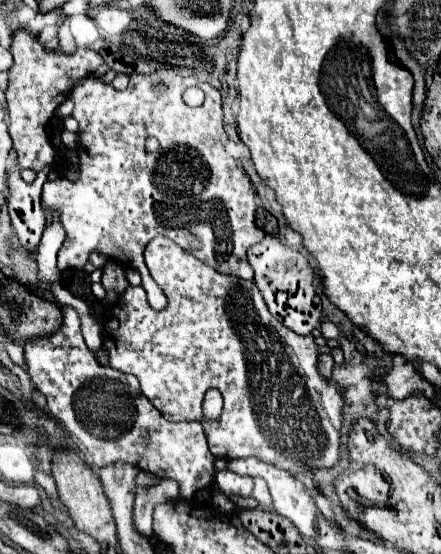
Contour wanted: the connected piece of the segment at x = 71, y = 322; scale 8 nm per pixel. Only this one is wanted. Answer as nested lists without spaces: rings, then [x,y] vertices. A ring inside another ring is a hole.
[[[61,306],[63,310],[63,326],[41,340],[29,340],[25,344],[25,360],[29,368],[29,376],[35,384],[35,388],[45,396],[49,412],[55,420],[59,420],[71,436],[77,440],[79,448],[87,454],[93,466],[103,468],[105,464],[115,464],[119,460],[129,462],[133,466],[139,466],[143,472],[151,472],[157,478],[173,478],[181,484],[179,498],[191,498],[197,490],[209,488],[215,480],[215,456],[207,448],[207,440],[203,434],[203,428],[199,422],[169,422],[161,416],[161,412],[155,410],[155,406],[143,396],[137,378],[133,374],[125,374],[119,370],[113,370],[111,366],[103,366],[97,362],[97,358],[89,352],[89,348],[83,342],[81,334],[81,316],[75,308]],[[147,436],[151,442],[149,446],[141,444],[141,438]]]

